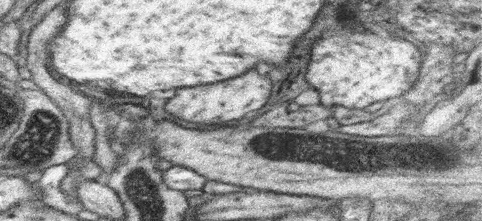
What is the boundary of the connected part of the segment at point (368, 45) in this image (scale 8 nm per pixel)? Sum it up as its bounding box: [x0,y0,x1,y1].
[306,26,420,109]

